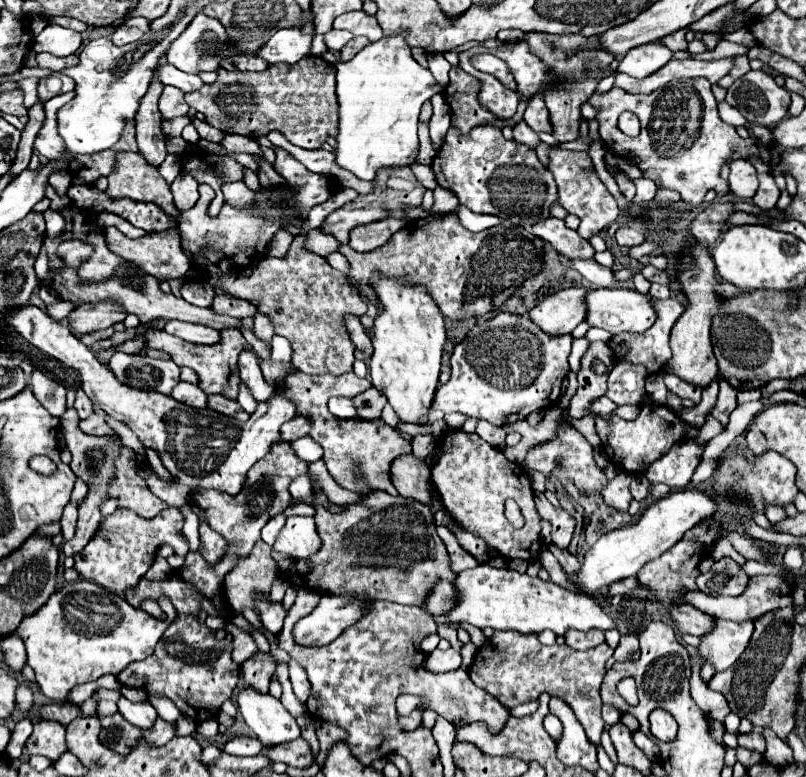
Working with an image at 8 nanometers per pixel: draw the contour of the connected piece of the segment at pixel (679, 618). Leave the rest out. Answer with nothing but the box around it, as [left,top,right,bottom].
[670,604,716,636]

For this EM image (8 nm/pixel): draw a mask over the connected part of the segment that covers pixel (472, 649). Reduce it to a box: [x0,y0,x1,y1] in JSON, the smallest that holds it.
[462,642,476,668]

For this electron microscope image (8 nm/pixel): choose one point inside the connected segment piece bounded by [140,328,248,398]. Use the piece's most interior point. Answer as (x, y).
(216, 365)

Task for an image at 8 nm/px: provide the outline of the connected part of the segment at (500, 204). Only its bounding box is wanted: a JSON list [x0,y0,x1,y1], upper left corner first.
[432,126,558,224]

